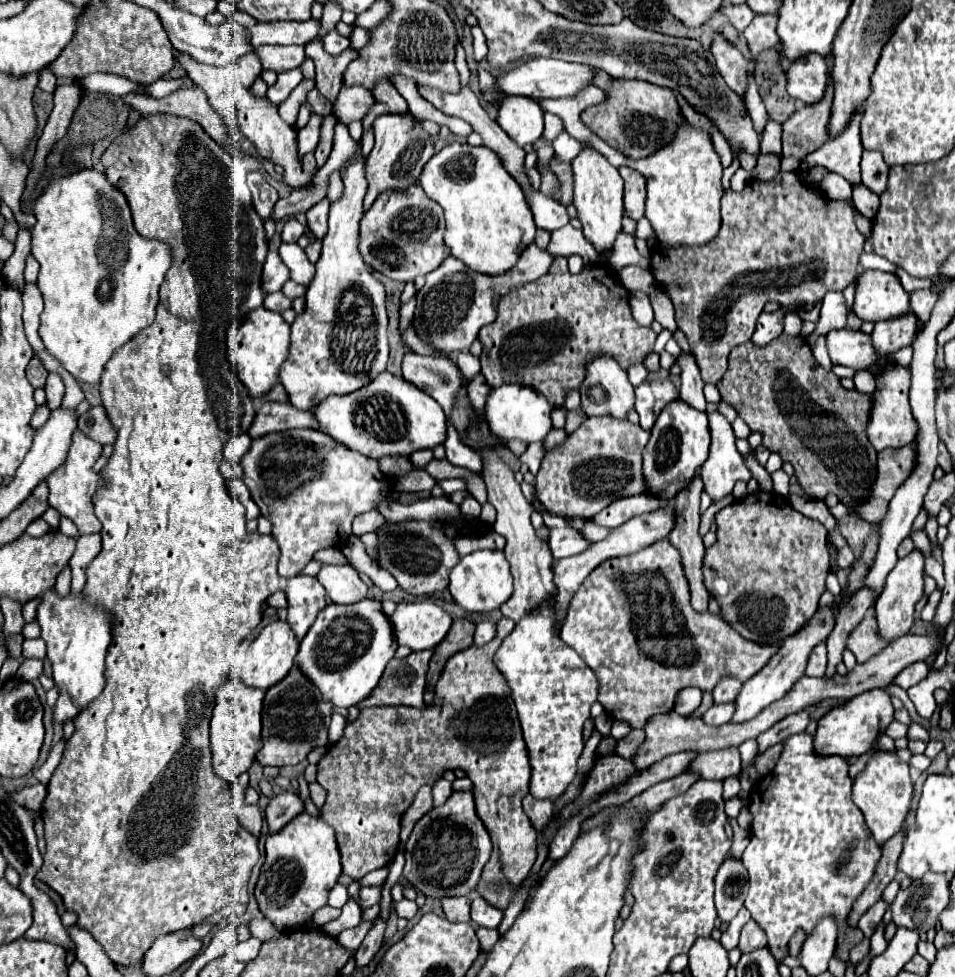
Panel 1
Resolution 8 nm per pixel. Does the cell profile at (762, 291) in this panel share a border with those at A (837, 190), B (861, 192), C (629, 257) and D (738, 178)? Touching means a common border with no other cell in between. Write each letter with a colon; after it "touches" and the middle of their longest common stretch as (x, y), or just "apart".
A: touches (835, 198)
B: touches (855, 205)
C: touches (652, 263)
D: touches (743, 187)

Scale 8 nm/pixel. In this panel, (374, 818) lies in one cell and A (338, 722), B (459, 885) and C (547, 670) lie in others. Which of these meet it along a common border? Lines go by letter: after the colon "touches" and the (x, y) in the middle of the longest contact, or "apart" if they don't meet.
A: touches (342, 735)
B: touches (489, 836)
C: touches (515, 706)

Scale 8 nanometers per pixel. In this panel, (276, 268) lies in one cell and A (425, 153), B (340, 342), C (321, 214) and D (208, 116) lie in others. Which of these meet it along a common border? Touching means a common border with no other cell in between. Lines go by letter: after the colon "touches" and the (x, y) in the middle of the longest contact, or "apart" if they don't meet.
A: apart
B: apart
C: apart
D: apart

